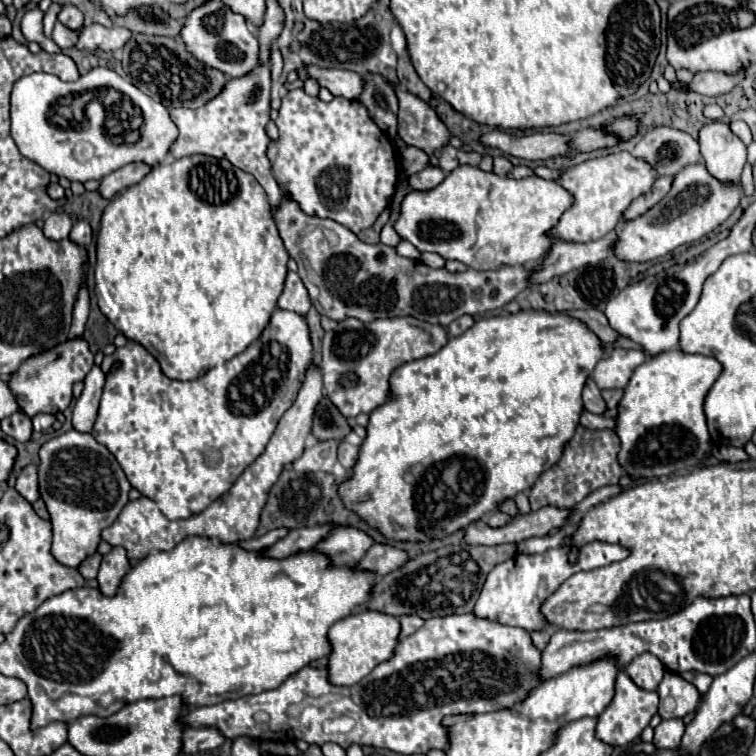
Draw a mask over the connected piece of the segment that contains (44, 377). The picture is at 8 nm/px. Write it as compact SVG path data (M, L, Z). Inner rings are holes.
M83 338L69 340L41 356L33 356L27 362L23 362L21 368L11 376L9 388L15 394L21 410L29 418L33 418L39 412L57 414L57 412L63 412L71 404L73 384L83 380L91 368L93 368L93 354L89 352L87 342ZM35 378L37 378L37 382L35 382Z

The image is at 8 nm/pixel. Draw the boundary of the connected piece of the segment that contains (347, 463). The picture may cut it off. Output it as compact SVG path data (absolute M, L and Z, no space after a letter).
M343 440L341 446L339 446L339 462L341 462L341 466L347 472L351 472L353 466L355 466L355 462L357 462L357 458L359 458L359 448L355 448L355 446L351 446L349 442Z

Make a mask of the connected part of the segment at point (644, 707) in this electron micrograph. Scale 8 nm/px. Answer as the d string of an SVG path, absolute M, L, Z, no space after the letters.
M619 672L617 682L615 682L615 698L599 716L599 722L595 728L597 738L611 744L611 746L629 744L635 738L639 738L641 732L649 726L651 718L657 714L657 708L659 708L659 694L657 692L641 690L639 686L635 686L635 682L625 672Z

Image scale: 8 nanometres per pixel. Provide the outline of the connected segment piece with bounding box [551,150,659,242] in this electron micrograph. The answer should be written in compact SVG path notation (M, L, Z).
M619 150L567 168L557 182L573 194L575 202L561 216L559 224L551 230L551 236L553 238L559 236L561 240L571 240L571 242L589 242L603 238L617 226L625 208L635 198L651 190L657 176L659 176L657 170L653 170L649 162L645 162L643 158L633 158L629 152L619 152Z

